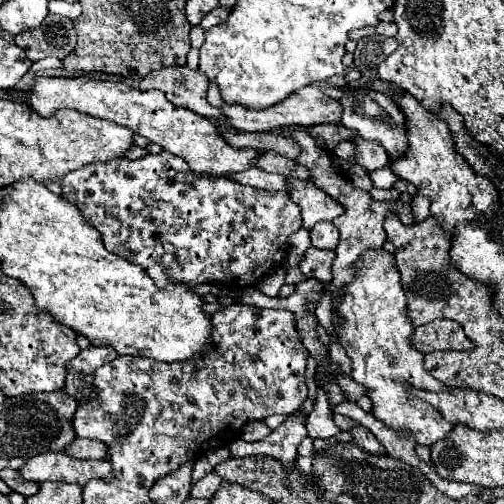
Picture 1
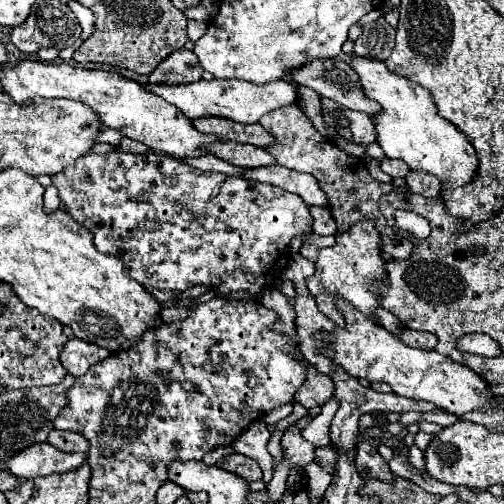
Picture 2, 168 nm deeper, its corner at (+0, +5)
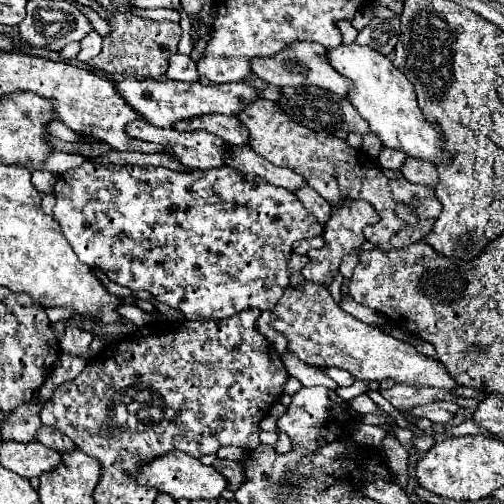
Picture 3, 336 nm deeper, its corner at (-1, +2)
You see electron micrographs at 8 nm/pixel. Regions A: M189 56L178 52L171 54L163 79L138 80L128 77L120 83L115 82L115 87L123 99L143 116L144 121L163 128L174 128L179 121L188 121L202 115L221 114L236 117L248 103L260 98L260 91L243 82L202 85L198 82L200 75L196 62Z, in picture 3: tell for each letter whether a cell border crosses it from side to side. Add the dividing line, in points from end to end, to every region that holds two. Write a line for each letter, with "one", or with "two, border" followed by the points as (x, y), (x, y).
A: two, border (163, 79), (180, 80), (197, 82)

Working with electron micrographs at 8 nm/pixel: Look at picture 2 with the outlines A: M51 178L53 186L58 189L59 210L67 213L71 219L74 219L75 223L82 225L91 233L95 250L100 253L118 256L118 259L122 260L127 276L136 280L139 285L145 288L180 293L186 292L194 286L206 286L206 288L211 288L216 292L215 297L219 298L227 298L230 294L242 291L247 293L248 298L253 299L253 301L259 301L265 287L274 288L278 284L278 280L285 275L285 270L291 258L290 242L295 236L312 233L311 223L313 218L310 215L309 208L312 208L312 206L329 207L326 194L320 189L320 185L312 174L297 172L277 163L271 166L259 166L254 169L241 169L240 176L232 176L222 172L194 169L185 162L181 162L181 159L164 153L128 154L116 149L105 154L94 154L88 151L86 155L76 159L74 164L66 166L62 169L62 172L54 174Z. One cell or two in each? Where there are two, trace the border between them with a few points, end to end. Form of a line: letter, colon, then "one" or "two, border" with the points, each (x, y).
A: two, border (240, 176), (246, 179), (279, 185), (287, 191), (296, 194), (309, 207)

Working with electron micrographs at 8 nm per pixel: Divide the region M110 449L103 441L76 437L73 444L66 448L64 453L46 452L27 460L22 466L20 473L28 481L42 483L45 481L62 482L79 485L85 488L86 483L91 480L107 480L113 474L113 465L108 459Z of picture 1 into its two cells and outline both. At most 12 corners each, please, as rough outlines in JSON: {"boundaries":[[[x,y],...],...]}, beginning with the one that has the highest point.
{"boundaries":[[[76,437],[65,453],[76,459],[107,460],[103,441]],[[65,452],[27,460],[28,481],[85,488],[113,474],[109,459],[83,460]]]}

